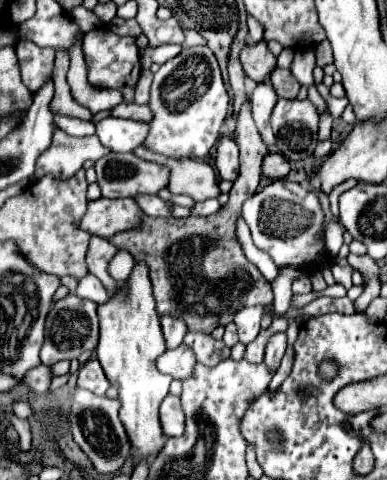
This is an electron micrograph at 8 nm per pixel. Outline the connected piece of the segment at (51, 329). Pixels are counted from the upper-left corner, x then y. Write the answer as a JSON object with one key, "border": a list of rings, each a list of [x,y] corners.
{"border":[[[75,294],[65,296],[55,302],[45,322],[45,344],[41,348],[41,362],[51,366],[59,360],[73,360],[85,350],[95,350],[99,342],[99,320],[97,320],[97,304],[91,300],[81,300]]]}

